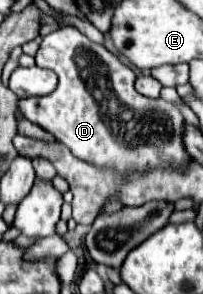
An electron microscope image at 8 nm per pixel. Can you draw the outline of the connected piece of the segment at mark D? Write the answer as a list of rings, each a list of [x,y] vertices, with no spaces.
[[[61,26],[59,30],[43,36],[41,46],[47,46],[49,58],[57,58],[57,88],[47,96],[20,99],[17,108],[21,114],[51,132],[61,140],[75,156],[93,162],[95,166],[113,166],[117,172],[127,174],[143,168],[163,168],[171,162],[183,162],[187,152],[181,142],[181,128],[185,124],[181,112],[163,98],[145,98],[135,90],[135,74],[129,66],[121,64],[109,50],[101,44],[91,42],[73,26]]]

